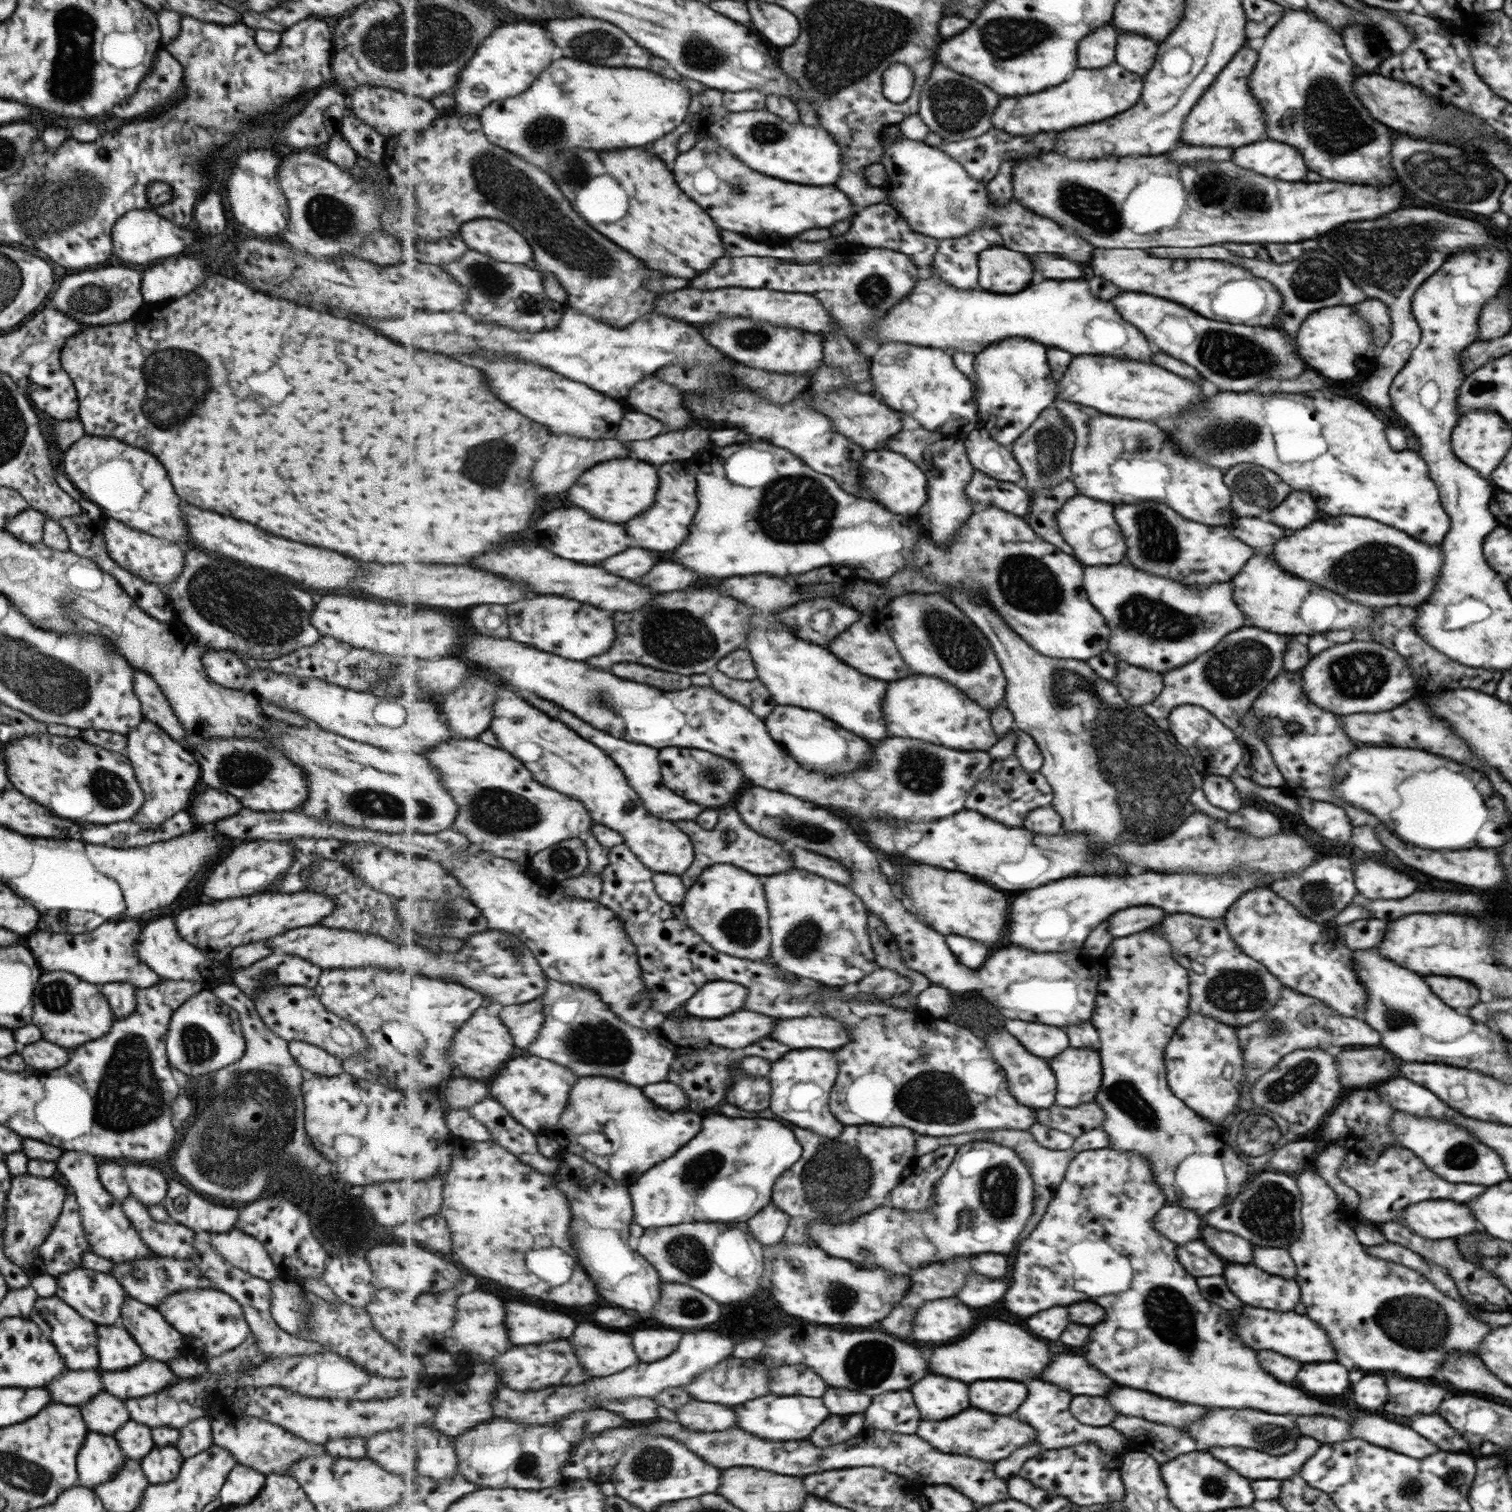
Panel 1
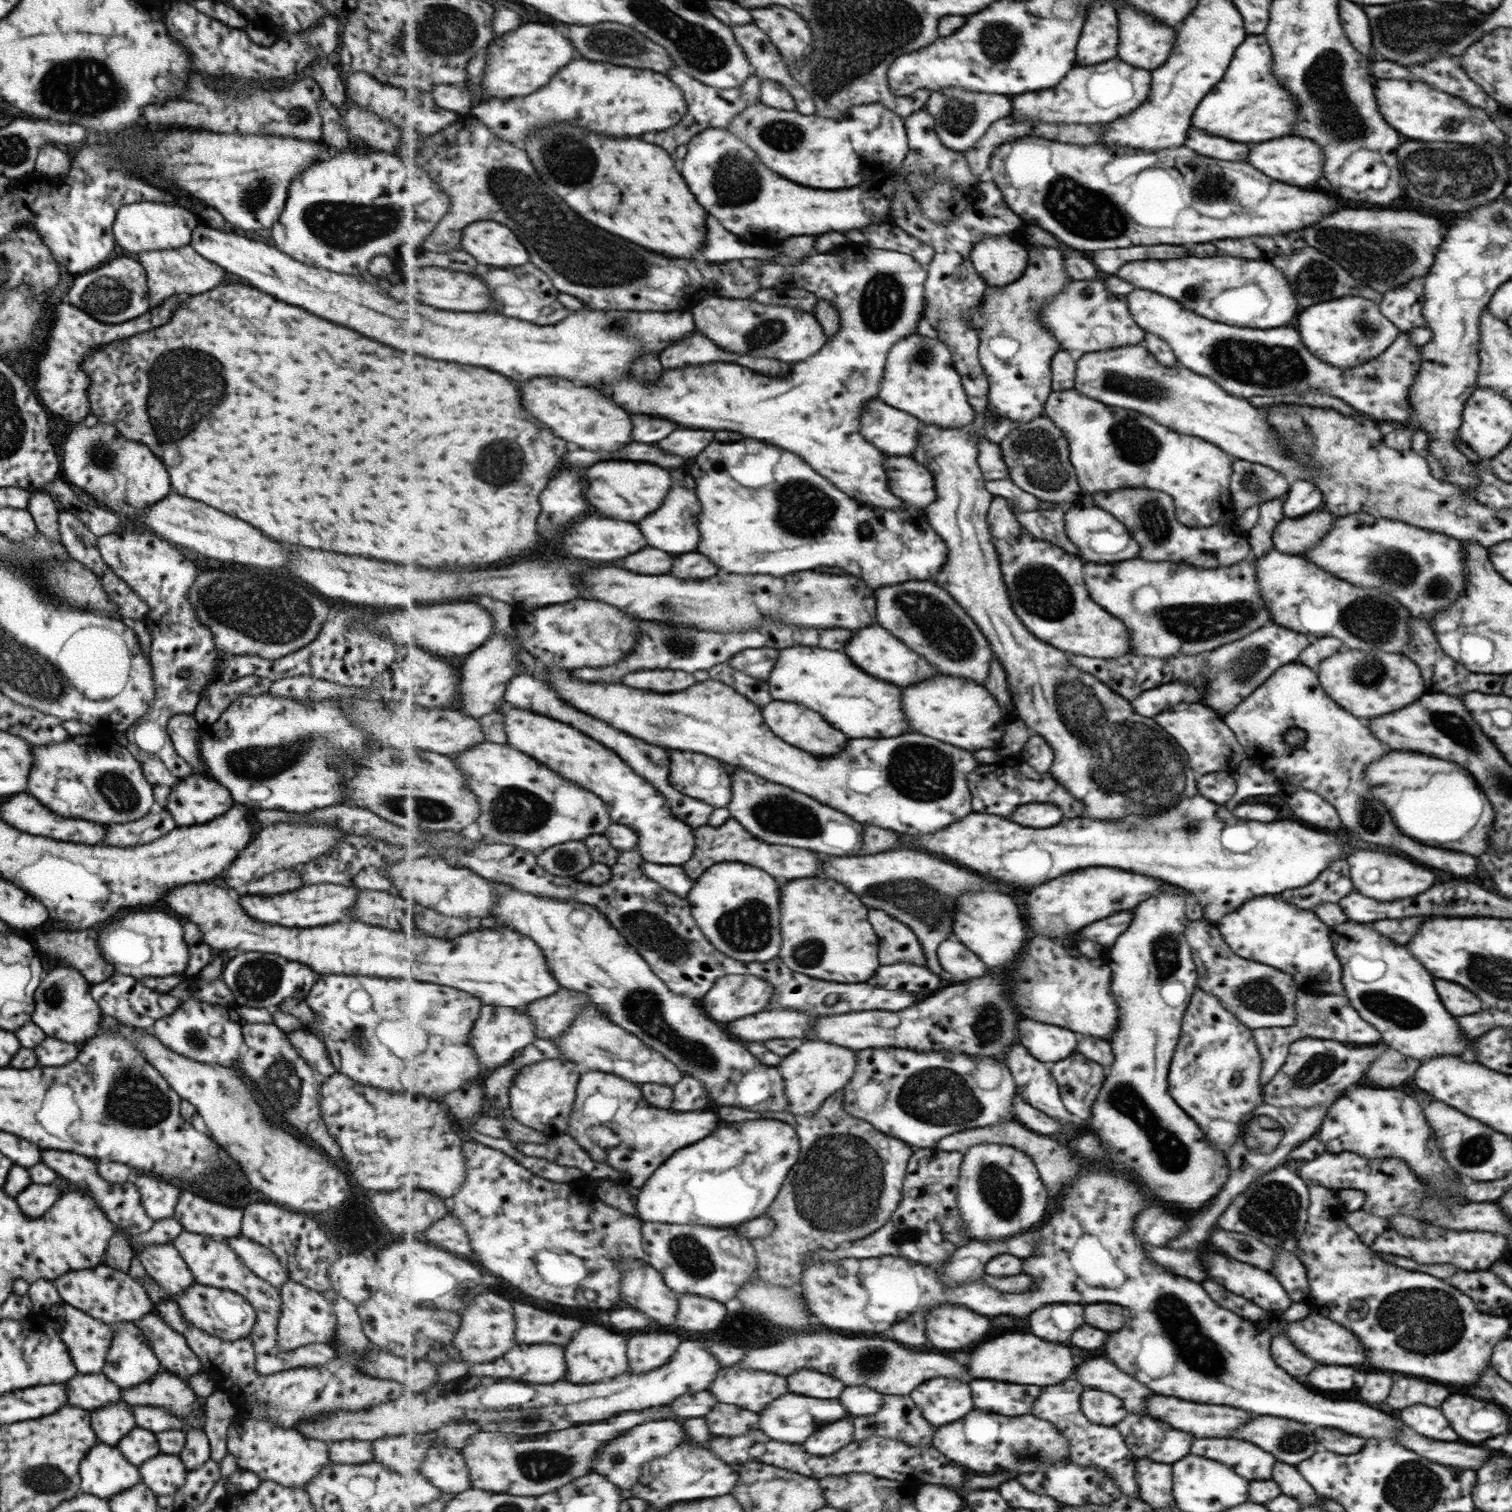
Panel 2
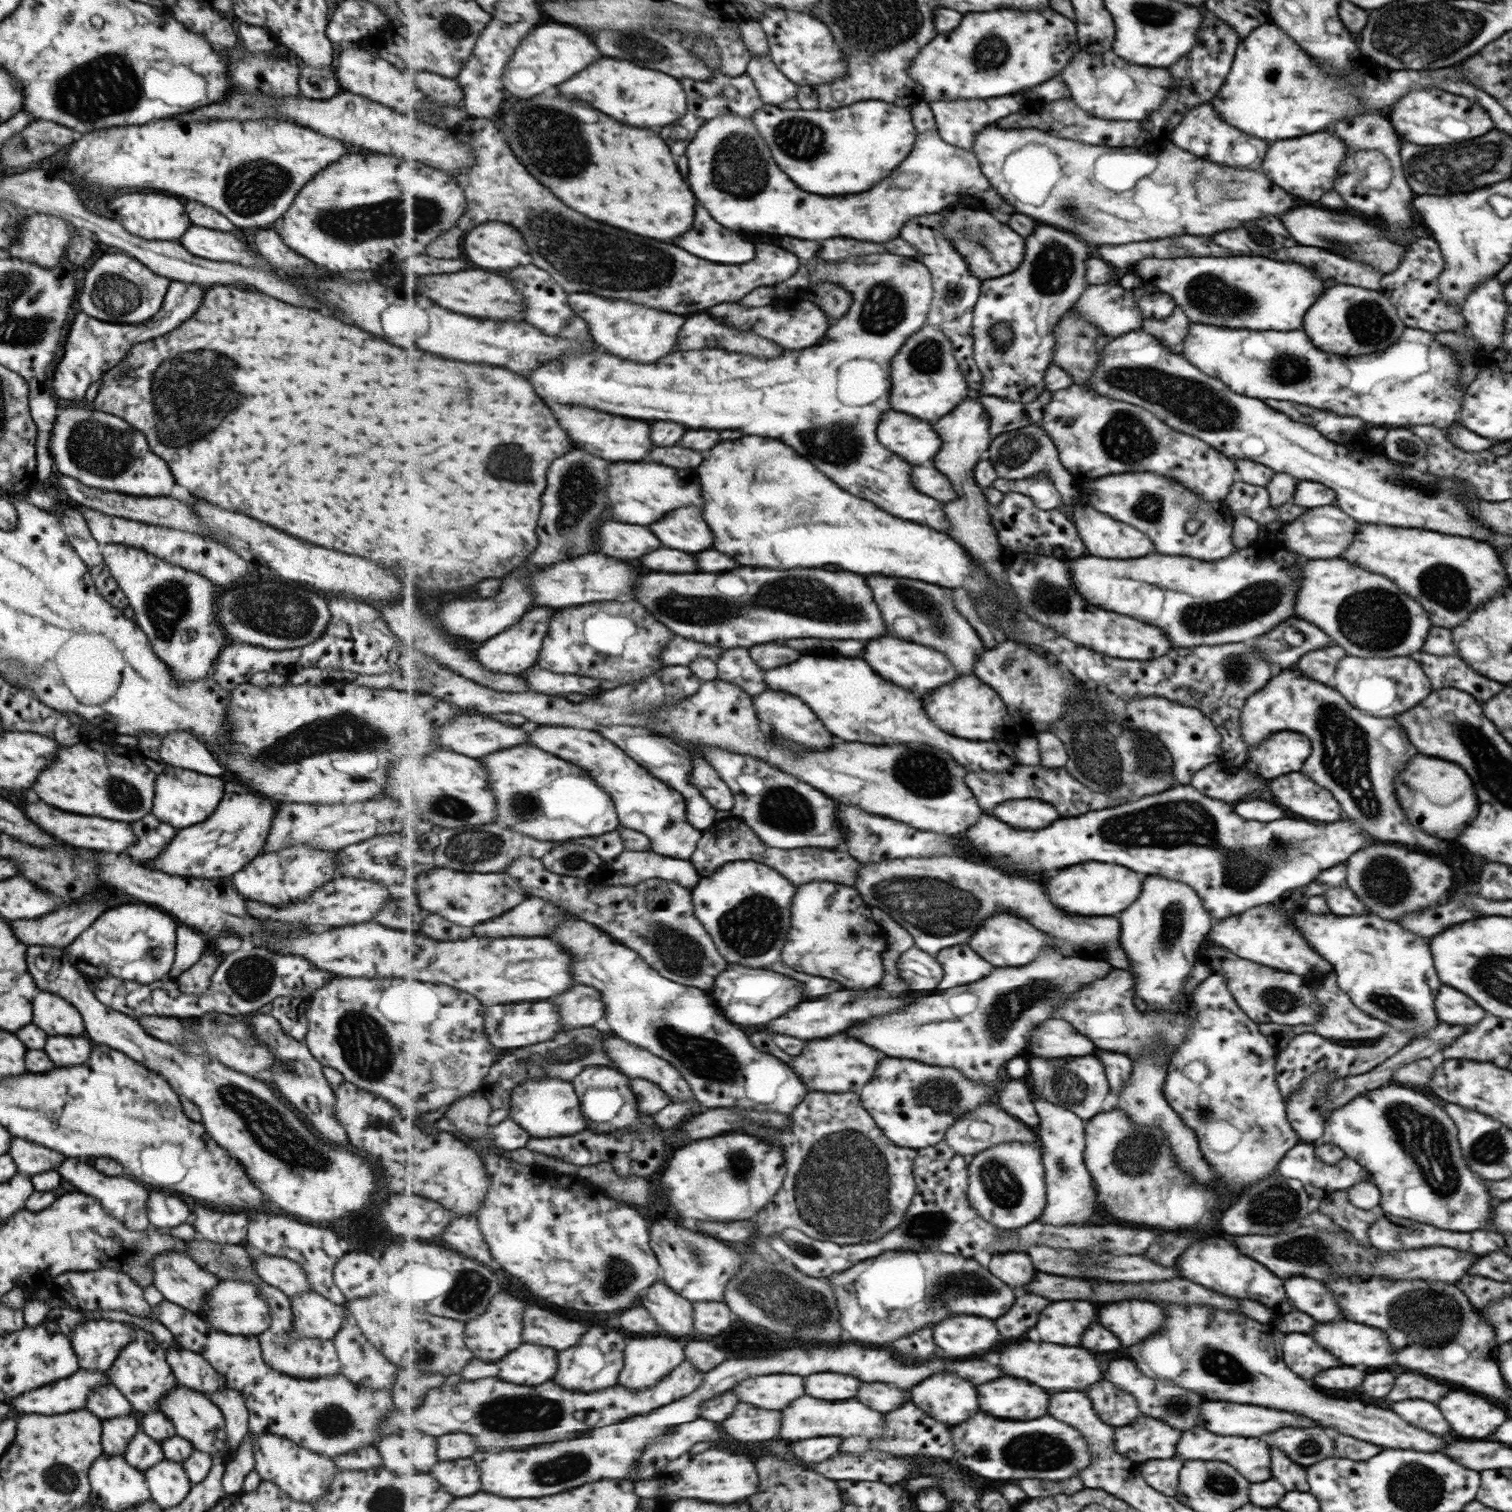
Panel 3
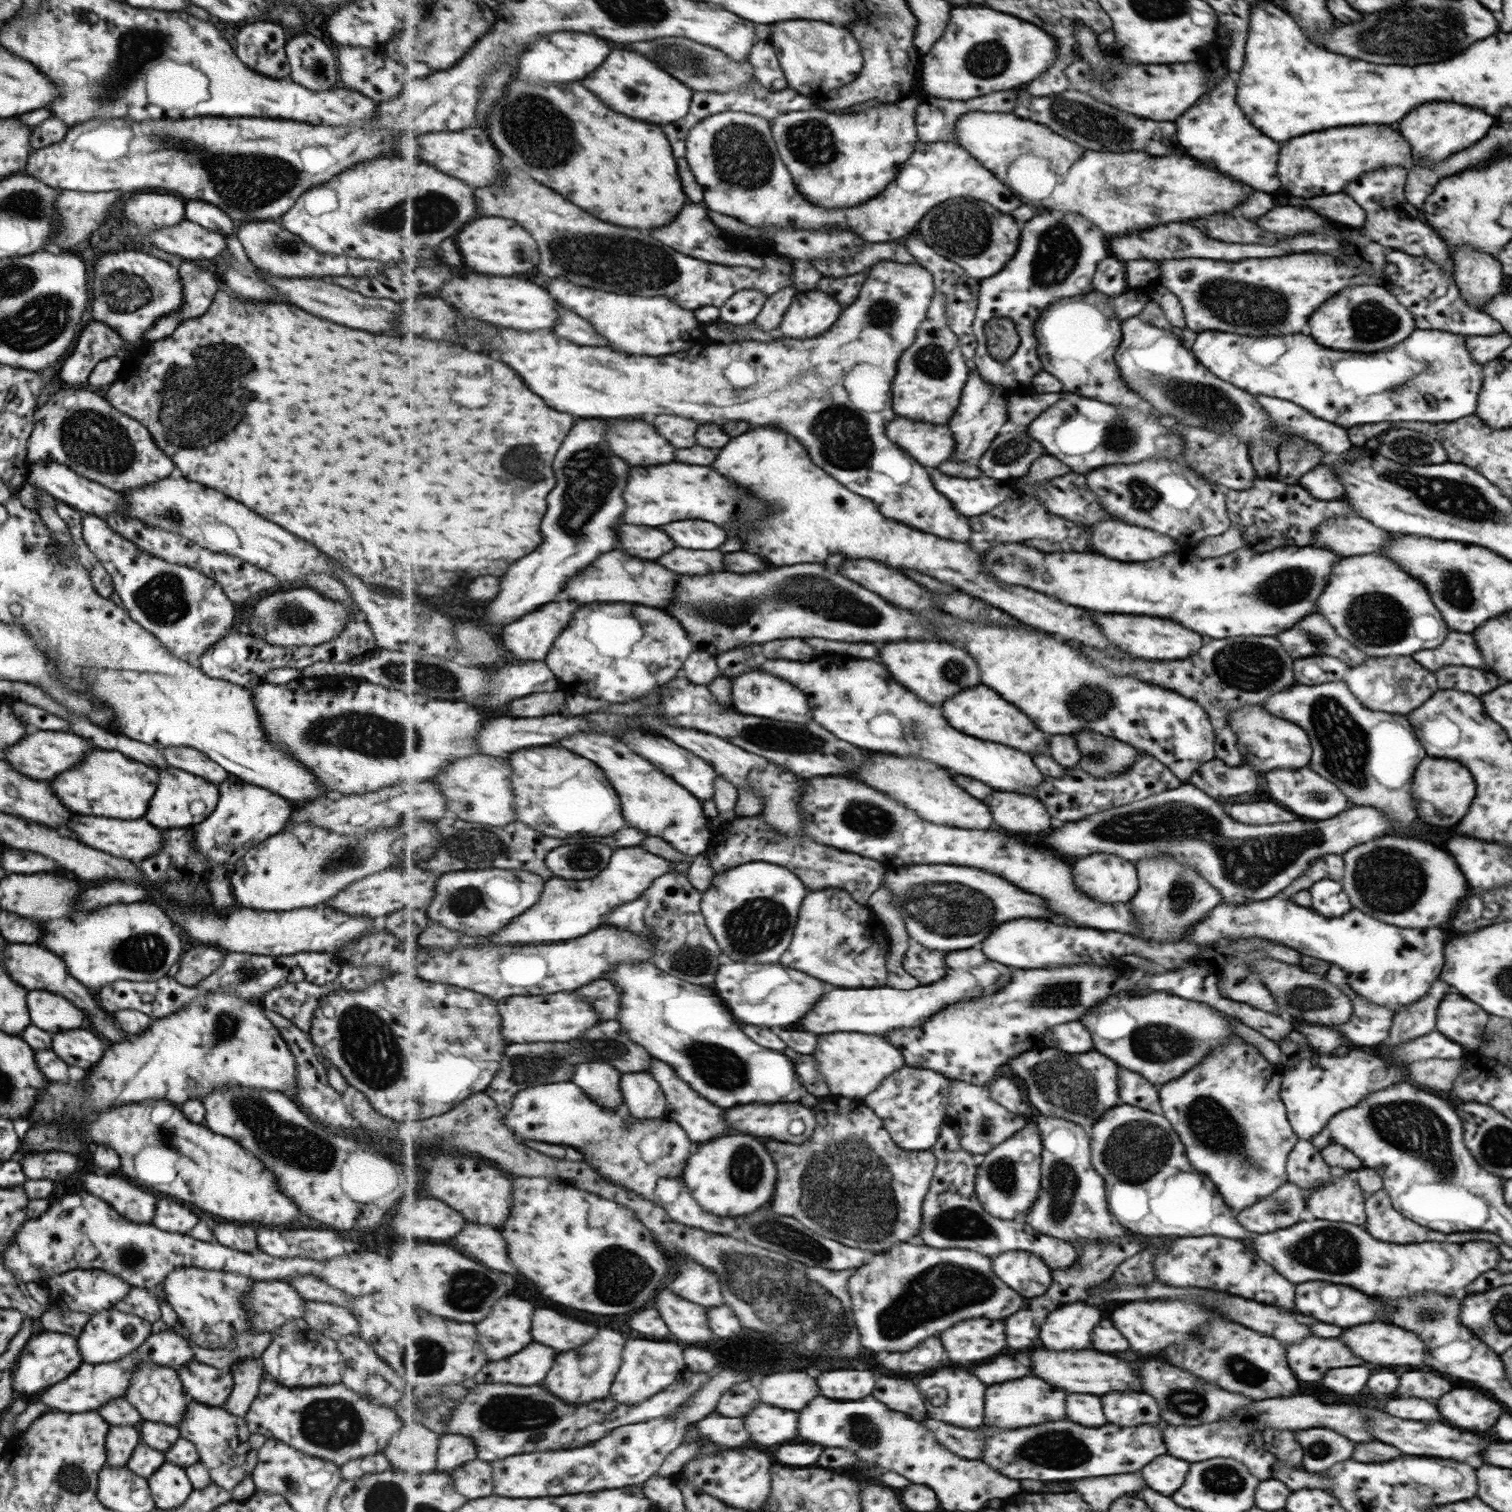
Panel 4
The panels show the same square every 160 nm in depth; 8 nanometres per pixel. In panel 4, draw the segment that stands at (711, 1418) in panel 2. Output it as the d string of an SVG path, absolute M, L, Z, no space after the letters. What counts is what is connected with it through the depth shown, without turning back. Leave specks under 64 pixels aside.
M761 1404L745 1415L744 1423L752 1441L765 1446L785 1444L799 1436L799 1414L767 1404Z

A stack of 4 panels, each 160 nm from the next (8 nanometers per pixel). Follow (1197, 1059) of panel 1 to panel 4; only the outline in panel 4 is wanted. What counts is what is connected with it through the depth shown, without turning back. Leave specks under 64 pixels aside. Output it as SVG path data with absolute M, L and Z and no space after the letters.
M1232 1036L1227 1043L1221 1043L1212 1048L1211 1054L1193 1067L1192 1070L1187 1071L1177 1079L1173 1079L1167 1083L1158 1086L1159 1091L1159 1113L1163 1116L1173 1127L1175 1134L1177 1134L1179 1141L1185 1149L1185 1156L1192 1166L1192 1170L1198 1174L1207 1174L1207 1178L1215 1184L1215 1192L1219 1194L1224 1200L1225 1204L1233 1210L1233 1212L1243 1211L1247 1207L1251 1207L1253 1203L1259 1202L1263 1198L1271 1195L1273 1191L1281 1187L1281 1182L1285 1182L1285 1156L1293 1145L1299 1139L1293 1132L1292 1126L1289 1125L1287 1118L1287 1110L1284 1108L1284 1103L1279 1097L1279 1084L1281 1073L1278 1069L1270 1064L1257 1048L1249 1045L1240 1037Z

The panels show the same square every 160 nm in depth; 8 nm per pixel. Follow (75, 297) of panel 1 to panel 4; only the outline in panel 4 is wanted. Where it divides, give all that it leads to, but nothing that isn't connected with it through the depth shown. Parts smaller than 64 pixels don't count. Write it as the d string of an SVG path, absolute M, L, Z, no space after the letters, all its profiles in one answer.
M137 250L117 251L117 254L105 254L95 262L89 294L91 318L113 329L124 340L126 351L131 353L136 342L160 316L180 307L183 287L176 264Z

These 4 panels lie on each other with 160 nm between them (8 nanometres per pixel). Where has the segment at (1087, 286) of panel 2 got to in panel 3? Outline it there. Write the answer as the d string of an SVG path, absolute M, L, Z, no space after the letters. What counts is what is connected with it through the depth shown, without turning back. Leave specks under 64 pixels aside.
M1109 284L1088 285L1088 288L1075 303L1071 305L1074 312L1080 312L1088 322L1096 325L1105 336L1115 339L1126 332L1136 331L1143 328L1143 315L1139 305L1135 306L1135 297L1129 290L1123 290L1119 286L1109 286Z

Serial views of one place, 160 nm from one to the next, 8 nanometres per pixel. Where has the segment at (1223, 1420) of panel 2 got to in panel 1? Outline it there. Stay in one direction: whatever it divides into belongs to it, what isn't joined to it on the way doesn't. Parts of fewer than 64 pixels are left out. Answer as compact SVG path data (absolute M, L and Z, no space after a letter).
M1111 1388L1105 1398L1109 1400L1111 1408L1123 1416L1141 1416L1143 1420L1161 1422L1175 1428L1191 1424L1205 1414L1203 1406L1181 1404L1131 1388Z

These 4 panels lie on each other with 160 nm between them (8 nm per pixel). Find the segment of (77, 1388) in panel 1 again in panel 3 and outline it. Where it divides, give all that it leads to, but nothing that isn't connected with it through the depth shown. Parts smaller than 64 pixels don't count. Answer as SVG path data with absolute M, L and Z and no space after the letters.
M99 1384L89 1392L85 1400L85 1410L93 1412L97 1418L115 1418L115 1416L125 1416L131 1412L130 1402L119 1394L117 1388L111 1384Z

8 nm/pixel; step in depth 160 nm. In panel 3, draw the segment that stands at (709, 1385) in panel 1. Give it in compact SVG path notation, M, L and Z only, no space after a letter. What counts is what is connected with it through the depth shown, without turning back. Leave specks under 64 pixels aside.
M766 1374L743 1380L732 1391L743 1403L763 1410L783 1410L805 1394L805 1378L799 1374Z

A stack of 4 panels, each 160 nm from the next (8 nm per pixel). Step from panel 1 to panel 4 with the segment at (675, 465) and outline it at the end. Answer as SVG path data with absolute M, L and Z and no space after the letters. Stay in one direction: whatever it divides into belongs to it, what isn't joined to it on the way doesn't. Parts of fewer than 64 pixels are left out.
M683 520L677 524L663 526L673 540L677 540L677 546L691 548L691 550L715 550L721 544L727 542L727 532L721 530L713 522L705 520Z

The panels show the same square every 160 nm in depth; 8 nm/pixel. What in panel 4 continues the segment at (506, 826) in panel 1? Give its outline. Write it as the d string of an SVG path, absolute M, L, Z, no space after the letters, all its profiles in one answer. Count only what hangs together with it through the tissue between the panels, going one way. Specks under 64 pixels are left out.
M526 748L507 754L512 762L512 791L516 793L517 821L528 824L551 838L569 838L573 835L593 834L611 836L614 832L627 828L627 820L623 818L620 793L611 786L608 776L591 760L573 754L565 748Z

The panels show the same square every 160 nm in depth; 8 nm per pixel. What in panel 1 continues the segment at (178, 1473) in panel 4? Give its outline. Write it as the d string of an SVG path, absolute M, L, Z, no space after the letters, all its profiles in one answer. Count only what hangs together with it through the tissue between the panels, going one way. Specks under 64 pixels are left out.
M155 1445L138 1463L148 1484L161 1484L176 1477L182 1459L174 1446Z

